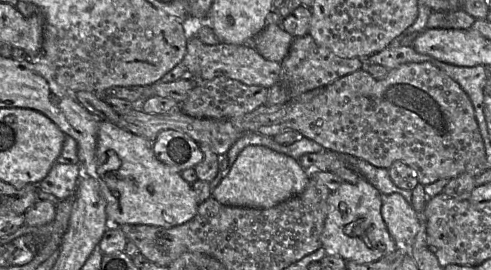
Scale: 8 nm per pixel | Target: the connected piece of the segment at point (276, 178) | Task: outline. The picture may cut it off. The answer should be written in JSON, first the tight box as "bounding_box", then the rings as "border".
{"bounding_box":[212,146,309,209],"border":[[[247,146],[212,191],[212,198],[227,206],[268,209],[302,193],[309,179],[297,160],[264,146]]]}

